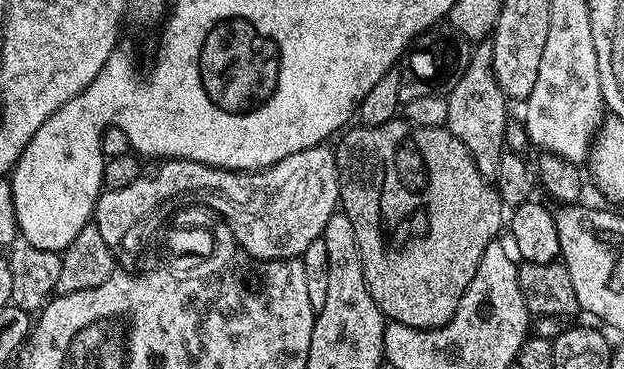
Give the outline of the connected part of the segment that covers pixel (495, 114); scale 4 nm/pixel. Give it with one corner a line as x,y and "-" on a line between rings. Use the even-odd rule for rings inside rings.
484,40
472,49
465,76
457,80
457,88
446,95
446,100
449,104
447,130
453,132
453,136
457,136
457,140
461,140
465,148
469,148
483,177
494,179
501,156
505,152
509,100
503,95
501,84
497,84
497,76
493,72
493,48
490,41

